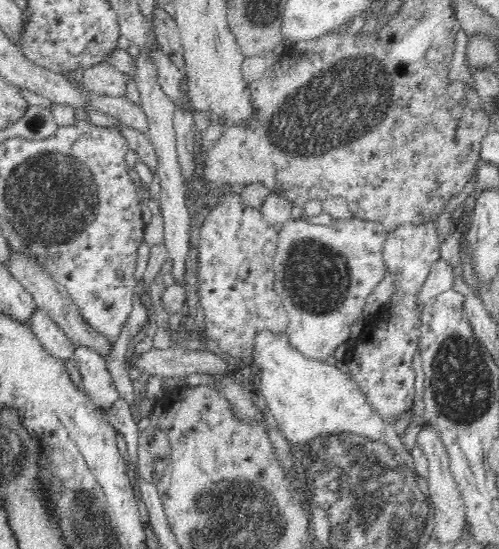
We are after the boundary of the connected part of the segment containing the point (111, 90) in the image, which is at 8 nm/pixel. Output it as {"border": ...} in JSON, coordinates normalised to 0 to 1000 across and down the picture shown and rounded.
{"border":[[[216,113],[166,129],[164,158],[190,171],[251,177],[255,135],[236,129]]]}

